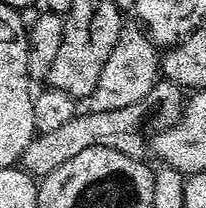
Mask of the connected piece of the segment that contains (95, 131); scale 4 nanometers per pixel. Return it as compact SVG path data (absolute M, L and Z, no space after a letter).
M159 79L153 90L147 94L146 99L136 102L132 106L120 106L120 110L106 110L104 112L79 111L72 122L59 126L55 132L37 134L28 146L24 146L24 154L20 161L23 172L30 173L35 178L52 174L56 166L64 166L68 158L80 154L80 150L88 150L96 146L104 146L108 150L116 150L120 154L128 154L132 158L142 160L148 148L148 136L142 133L142 123L146 120L150 108L167 108L168 111L177 113L184 104L184 92L178 85L168 79Z

